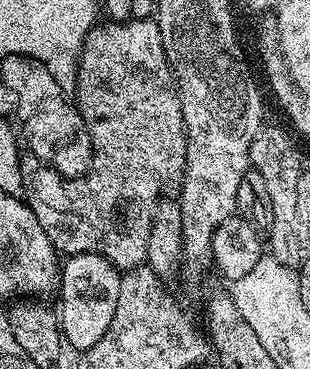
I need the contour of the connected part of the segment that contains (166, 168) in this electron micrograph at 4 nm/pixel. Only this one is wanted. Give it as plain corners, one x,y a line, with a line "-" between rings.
128,18
124,23
101,21
93,26
83,41
81,56
77,59
77,90
75,102
78,111
81,112
85,122
89,125
89,136
93,142
93,166
85,172
83,177
66,179
60,175
54,167
46,167
40,163
34,155
26,154
21,160
21,176
23,177
23,195
28,205
39,217
39,223
47,233
62,256
68,257
79,253
95,253
101,255
107,261
111,261
114,267
122,272
131,271
134,267
142,266
147,260
147,240
151,237
151,225
153,214
157,208
158,199
162,198
164,189
168,183
176,184
185,173
185,122
183,121
183,109
179,105
179,93
177,82
173,80
173,70
163,49
163,37
159,33
159,25
156,18
148,19

